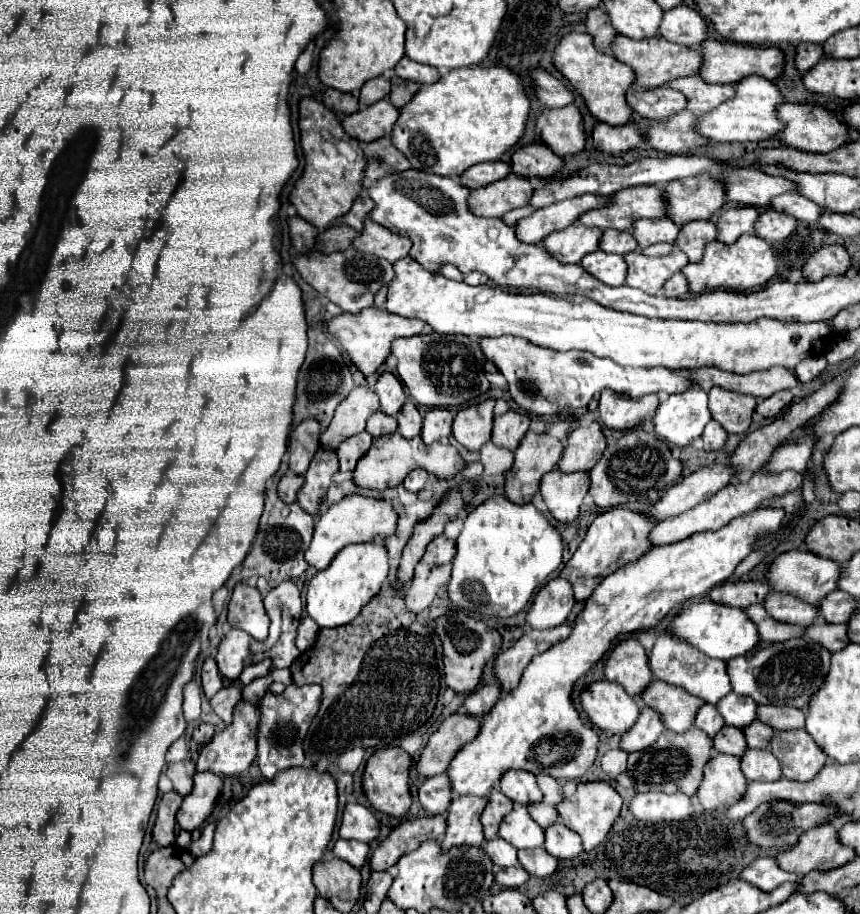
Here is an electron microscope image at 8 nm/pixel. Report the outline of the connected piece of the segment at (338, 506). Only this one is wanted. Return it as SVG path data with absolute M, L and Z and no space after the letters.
M358 494L352 496L344 496L340 502L332 504L326 512L320 514L318 524L314 526L314 538L310 548L306 550L306 562L310 566L314 566L316 570L324 570L332 558L336 556L338 550L342 550L348 544L358 544L358 542L370 542L374 540L378 534L380 536L388 536L394 532L396 528L396 512L392 508L390 502L384 500L372 500L372 498L364 498Z

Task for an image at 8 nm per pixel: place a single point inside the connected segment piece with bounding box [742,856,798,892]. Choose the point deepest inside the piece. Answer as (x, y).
(764, 872)

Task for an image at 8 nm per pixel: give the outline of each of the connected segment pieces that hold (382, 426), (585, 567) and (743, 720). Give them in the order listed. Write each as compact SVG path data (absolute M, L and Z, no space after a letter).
M376 412L374 416L370 416L366 430L372 436L386 436L386 434L394 434L398 430L398 422L396 422L396 418L386 416L384 412Z
M612 508L602 512L588 528L584 542L578 546L574 556L568 560L564 570L560 572L560 578L568 580L574 588L576 602L586 600L608 574L616 572L618 568L630 564L630 560L638 560L644 552L650 550L650 520L644 514L632 512L628 508Z
M730 692L718 700L716 710L728 726L742 728L742 726L748 726L752 720L756 720L756 706L758 704L754 700Z

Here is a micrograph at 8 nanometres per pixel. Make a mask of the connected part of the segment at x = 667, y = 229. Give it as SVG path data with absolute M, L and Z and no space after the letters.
M658 218L658 220L638 220L632 226L632 236L638 240L638 250L644 250L650 244L656 242L670 242L674 244L676 236L680 232L680 226L674 224L672 220Z

